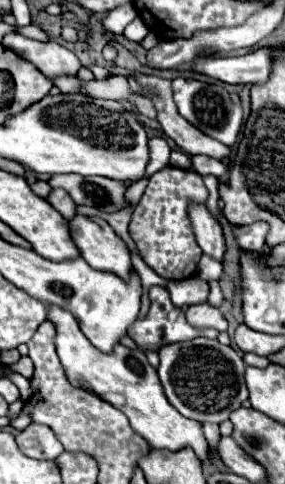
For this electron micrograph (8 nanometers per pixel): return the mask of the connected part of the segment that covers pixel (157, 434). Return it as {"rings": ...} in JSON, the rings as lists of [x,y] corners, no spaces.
{"rings":[[[48,306],[48,312],[48,320],[52,320],[58,330],[56,350],[60,362],[66,368],[66,374],[74,386],[90,390],[102,400],[122,410],[128,416],[130,426],[150,444],[150,448],[164,448],[170,452],[192,448],[200,462],[210,460],[210,448],[206,444],[202,424],[184,418],[182,414],[178,414],[178,410],[174,410],[174,406],[170,406],[156,368],[146,360],[146,354],[142,350],[130,350],[118,344],[112,354],[104,354],[90,344],[90,340],[82,334],[76,318],[70,312],[58,306]]]}

